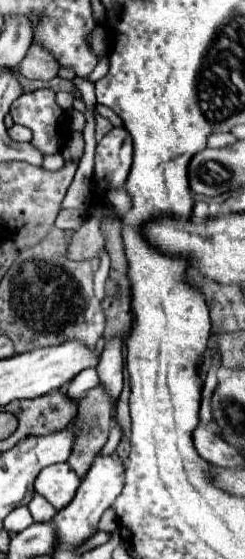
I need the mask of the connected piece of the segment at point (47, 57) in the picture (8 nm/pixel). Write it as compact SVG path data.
M32 43L26 57L20 61L18 71L26 79L44 79L50 81L58 75L60 63L54 61L54 55L38 43Z

